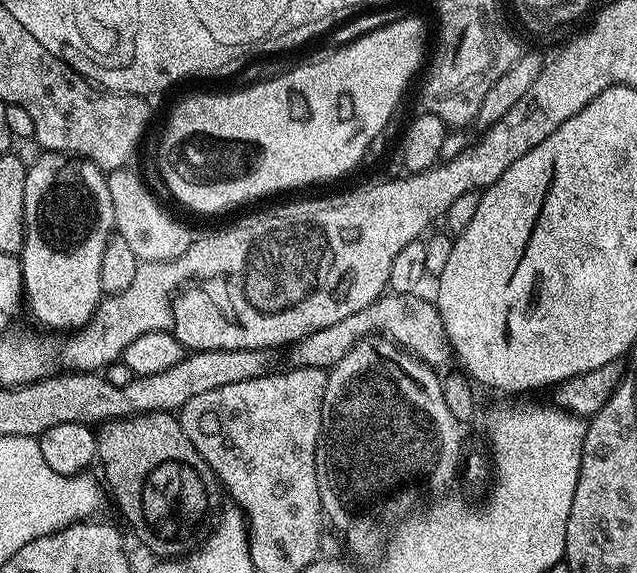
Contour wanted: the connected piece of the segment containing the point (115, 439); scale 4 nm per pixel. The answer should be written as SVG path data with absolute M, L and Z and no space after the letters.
M167 411L128 415L125 419L113 419L110 423L100 424L95 434L96 462L99 467L101 463L108 494L109 491L113 494L122 517L141 538L142 545L154 551L157 557L185 557L198 550L214 530L215 520L223 507L223 488L217 482L217 474L203 461L199 449L187 441L187 433L183 433L180 418Z

